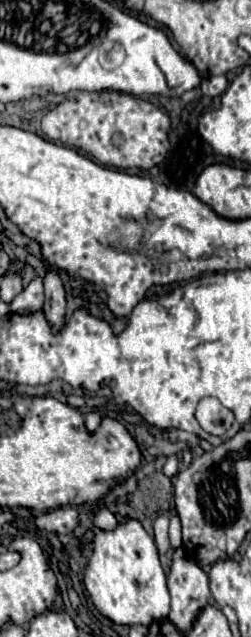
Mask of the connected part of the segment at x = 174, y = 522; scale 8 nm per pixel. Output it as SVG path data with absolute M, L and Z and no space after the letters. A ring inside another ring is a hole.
M171 517L171 525L169 525L169 541L171 541L171 549L179 549L181 547L181 523L179 517Z

